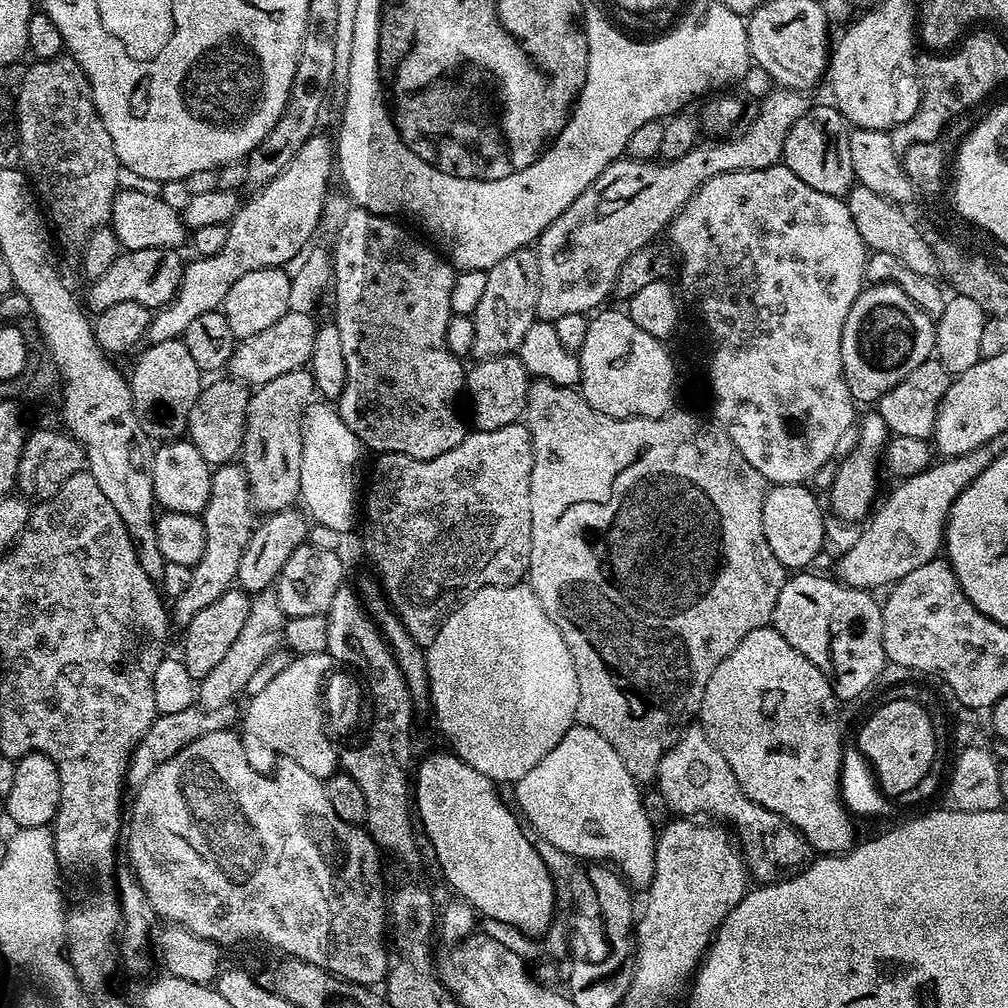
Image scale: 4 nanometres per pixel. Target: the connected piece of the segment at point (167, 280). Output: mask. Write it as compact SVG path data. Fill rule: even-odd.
M174 248L121 251L113 265L101 277L88 284L87 311L95 314L106 310L106 306L115 306L118 302L138 302L153 310L168 304L176 296L182 282L186 260L180 254Z

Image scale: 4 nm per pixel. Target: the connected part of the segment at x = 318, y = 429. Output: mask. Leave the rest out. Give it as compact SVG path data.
M313 402L308 405L300 433L302 434L300 500L305 504L303 507L307 515L322 526L331 526L333 530L345 534L351 533L352 523L358 520L358 497L362 492L360 439L354 434L354 430L350 430L350 426L346 426L346 422L342 422L339 411L328 402Z

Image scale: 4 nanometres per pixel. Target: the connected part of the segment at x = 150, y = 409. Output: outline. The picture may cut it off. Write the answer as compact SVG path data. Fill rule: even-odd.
M183 339L148 344L145 349L130 371L132 396L144 421L144 431L156 442L183 437L188 431L190 410L194 410L194 402L200 397L201 370L194 366L194 357L186 350Z

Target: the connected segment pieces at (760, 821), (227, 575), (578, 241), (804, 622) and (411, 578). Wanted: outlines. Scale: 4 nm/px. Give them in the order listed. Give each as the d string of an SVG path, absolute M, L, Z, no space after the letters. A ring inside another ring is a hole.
M689 723L675 740L676 745L673 748L671 745L660 759L655 779L662 798L666 798L673 813L692 818L700 814L696 812L705 812L708 815L705 817L727 825L738 841L751 879L760 884L787 880L809 863L808 839L799 828L786 822L782 814L774 814L774 810L766 810L758 806L758 802L746 798L742 786L738 786L738 778L734 778L734 770L730 770L730 762L726 762L726 758L722 758L720 751L708 741L703 724Z
M236 462L213 467L210 498L202 513L206 550L202 550L202 558L198 558L196 565L191 568L190 587L170 604L170 620L175 627L177 624L177 629L187 628L194 614L210 606L210 602L229 592L236 584L238 562L242 562L242 550L246 550L246 542L250 542L254 527L252 516L252 496L248 492L248 479L243 467Z
M772 90L768 97L760 104L756 117L748 124L748 129L741 136L731 138L716 138L712 144L697 143L686 154L677 160L629 160L621 158L613 160L590 182L590 186L535 241L534 251L538 258L538 306L536 307L537 320L555 322L565 314L588 314L599 309L600 304L607 296L613 295L618 278L618 270L622 270L622 262L634 254L634 250L647 248L653 243L656 235L663 233L671 224L672 219L680 213L680 208L691 198L710 178L720 172L745 172L759 168L771 168L784 155L786 134L790 134L790 126L806 114L810 100L805 93L791 90Z
M812 570L789 575L778 594L778 602L774 602L771 627L782 634L798 654L822 670L837 701L845 702L867 693L885 666L882 604L872 597L875 595L871 591L850 588L829 576L815 576Z
M517 422L498 430L469 431L454 450L446 450L446 454L438 454L438 458L415 460L406 454L385 452L375 459L362 500L364 552L376 567L375 575L383 595L402 626L406 626L414 642L427 646L438 638L438 630L448 615L467 596L483 588L519 584L527 577L532 529L532 436L523 423Z

